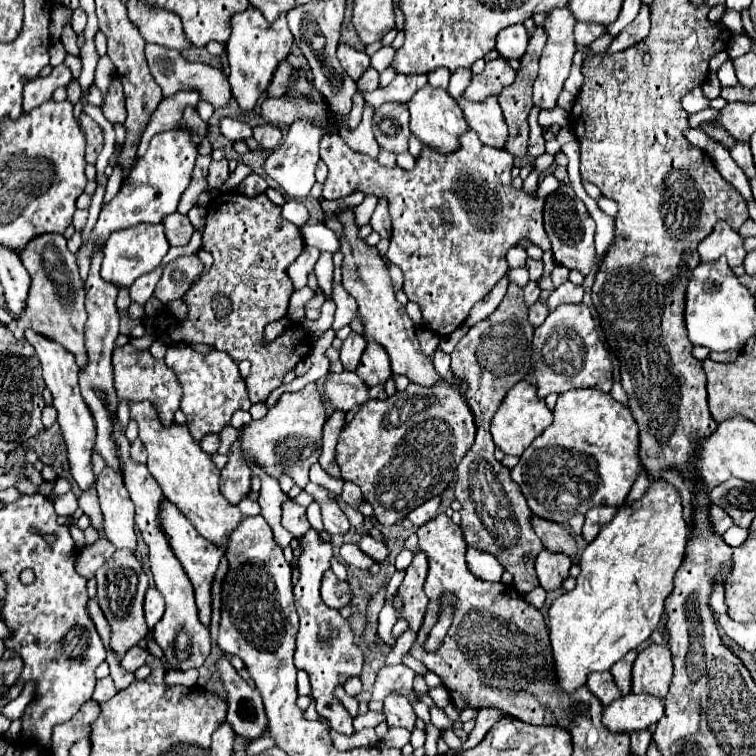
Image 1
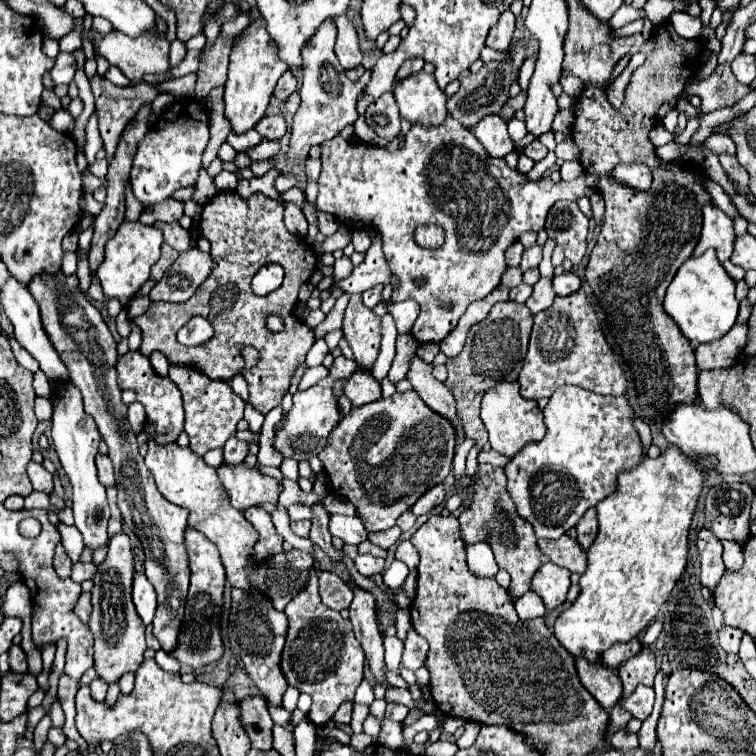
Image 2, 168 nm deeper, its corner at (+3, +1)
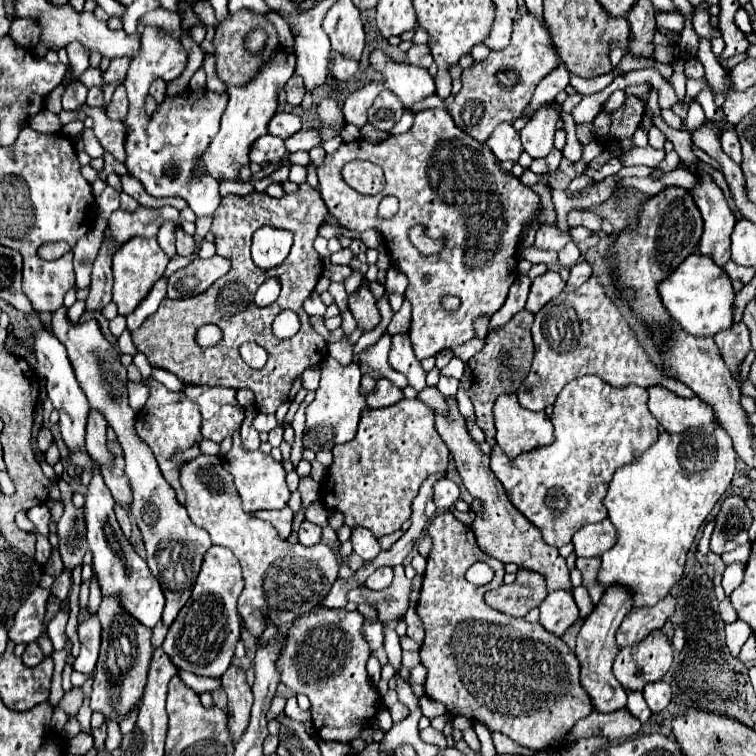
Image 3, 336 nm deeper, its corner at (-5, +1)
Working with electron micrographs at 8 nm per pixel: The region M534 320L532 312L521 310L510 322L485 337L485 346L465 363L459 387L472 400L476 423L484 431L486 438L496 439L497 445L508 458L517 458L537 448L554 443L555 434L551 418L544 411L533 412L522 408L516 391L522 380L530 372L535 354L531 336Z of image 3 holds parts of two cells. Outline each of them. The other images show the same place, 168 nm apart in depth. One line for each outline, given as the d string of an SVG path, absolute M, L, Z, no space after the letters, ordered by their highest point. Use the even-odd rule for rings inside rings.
M521 310L511 318L510 322L485 337L485 346L480 352L465 363L462 380L459 387L466 391L472 400L476 423L484 431L486 438L496 435L493 408L500 395L515 394L522 380L530 372L530 366L535 354L531 336L531 326L534 320L532 312Z
M516 393L500 395L493 408L497 445L508 458L517 458L537 448L546 447L554 443L555 434L551 418L544 411L533 412L522 408Z

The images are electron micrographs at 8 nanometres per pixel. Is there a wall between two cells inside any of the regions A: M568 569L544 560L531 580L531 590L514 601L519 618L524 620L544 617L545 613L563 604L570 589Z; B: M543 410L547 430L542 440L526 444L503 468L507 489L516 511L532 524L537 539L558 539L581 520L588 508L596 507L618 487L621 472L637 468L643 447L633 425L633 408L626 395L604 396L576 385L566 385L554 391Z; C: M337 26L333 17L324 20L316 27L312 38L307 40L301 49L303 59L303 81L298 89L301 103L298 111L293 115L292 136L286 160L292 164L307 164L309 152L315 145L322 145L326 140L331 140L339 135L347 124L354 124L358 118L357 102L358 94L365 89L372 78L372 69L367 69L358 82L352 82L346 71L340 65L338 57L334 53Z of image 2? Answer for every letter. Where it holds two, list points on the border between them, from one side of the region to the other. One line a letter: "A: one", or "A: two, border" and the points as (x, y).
A: two, border (531, 588), (542, 600), (547, 611)
B: one
C: one

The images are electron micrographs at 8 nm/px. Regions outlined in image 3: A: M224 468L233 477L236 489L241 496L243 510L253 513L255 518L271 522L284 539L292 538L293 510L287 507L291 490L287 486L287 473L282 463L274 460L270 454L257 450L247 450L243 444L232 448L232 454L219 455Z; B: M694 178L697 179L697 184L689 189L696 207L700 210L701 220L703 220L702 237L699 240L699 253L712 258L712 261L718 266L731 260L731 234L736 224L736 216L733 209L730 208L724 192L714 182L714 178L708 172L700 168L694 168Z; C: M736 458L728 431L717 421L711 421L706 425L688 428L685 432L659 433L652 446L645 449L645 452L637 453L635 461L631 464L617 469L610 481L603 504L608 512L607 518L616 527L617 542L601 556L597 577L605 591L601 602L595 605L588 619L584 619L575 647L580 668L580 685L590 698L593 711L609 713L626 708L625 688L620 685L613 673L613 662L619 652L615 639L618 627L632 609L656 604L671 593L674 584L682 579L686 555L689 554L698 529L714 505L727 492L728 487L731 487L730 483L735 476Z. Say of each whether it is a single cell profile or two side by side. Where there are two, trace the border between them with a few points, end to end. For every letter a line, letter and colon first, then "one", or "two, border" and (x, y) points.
A: two, border (286, 507), (258, 509), (252, 512)
B: one
C: two, border (605, 589), (614, 583), (623, 584), (632, 594), (634, 607)

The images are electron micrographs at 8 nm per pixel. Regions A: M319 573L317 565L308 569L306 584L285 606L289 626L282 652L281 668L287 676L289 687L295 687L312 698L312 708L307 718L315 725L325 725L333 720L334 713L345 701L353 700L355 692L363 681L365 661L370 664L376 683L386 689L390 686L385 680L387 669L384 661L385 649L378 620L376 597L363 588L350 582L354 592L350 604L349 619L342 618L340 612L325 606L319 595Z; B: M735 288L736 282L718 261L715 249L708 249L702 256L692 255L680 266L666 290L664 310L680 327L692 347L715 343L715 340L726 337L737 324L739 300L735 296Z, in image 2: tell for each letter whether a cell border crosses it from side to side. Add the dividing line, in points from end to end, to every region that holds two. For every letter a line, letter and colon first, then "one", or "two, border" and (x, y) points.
A: two, border (349, 618), (355, 639), (361, 645), (365, 660)
B: one

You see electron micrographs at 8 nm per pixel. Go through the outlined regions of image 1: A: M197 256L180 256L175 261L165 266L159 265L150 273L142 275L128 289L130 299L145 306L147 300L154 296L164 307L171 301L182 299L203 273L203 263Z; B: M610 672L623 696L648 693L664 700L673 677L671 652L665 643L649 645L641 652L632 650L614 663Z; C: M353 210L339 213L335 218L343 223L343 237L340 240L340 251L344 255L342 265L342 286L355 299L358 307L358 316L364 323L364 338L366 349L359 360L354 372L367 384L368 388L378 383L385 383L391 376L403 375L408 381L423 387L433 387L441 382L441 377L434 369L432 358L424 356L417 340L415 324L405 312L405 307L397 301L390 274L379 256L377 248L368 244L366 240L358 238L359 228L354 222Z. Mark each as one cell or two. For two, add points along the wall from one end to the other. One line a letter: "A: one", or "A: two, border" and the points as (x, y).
A: two, border (164, 266), (163, 272), (153, 289), (154, 295)
B: two, border (638, 652), (632, 663), (630, 674), (630, 690), (632, 692)
C: two, border (366, 339), (369, 338), (376, 341), (387, 353), (392, 375)

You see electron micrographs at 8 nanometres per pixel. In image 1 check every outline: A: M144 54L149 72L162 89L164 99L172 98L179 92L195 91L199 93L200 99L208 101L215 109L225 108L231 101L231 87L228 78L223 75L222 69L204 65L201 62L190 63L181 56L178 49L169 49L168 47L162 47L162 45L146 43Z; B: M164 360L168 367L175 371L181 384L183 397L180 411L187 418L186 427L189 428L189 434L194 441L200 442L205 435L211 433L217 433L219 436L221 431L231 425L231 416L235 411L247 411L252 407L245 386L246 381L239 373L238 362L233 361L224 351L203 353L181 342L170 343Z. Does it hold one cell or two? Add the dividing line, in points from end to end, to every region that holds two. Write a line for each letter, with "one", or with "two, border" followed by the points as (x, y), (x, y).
A: one
B: one

